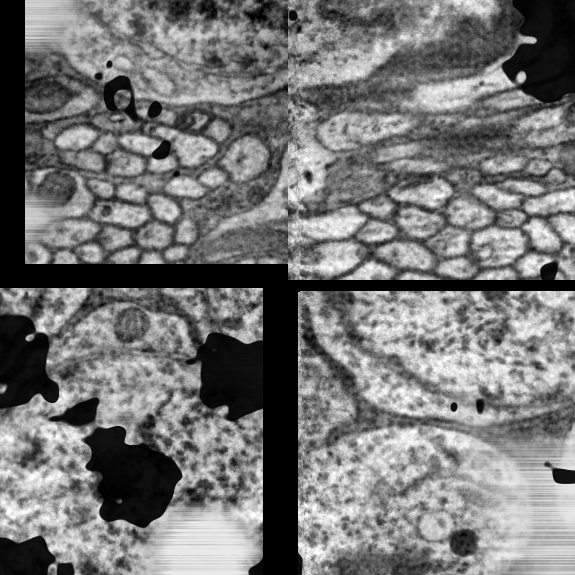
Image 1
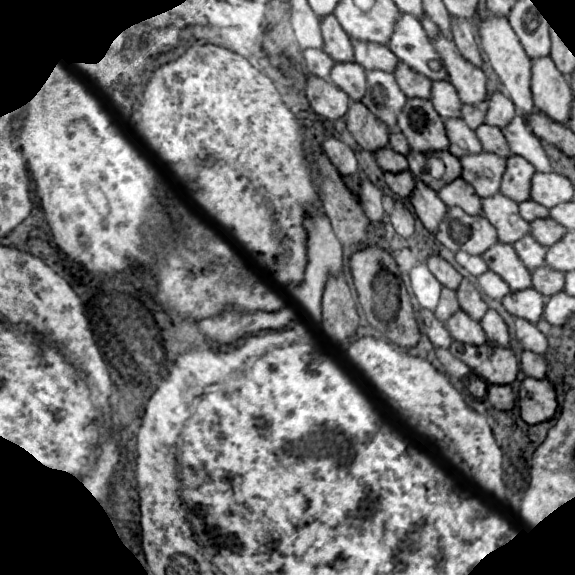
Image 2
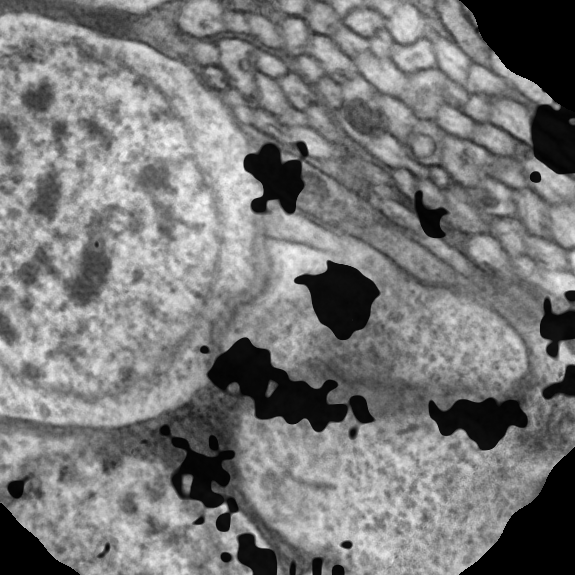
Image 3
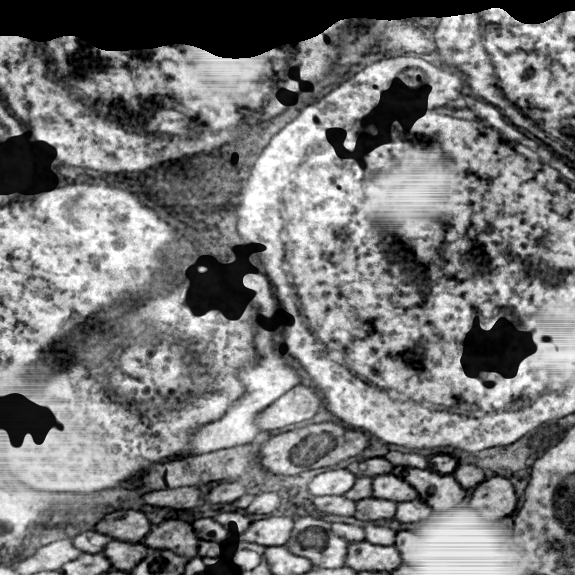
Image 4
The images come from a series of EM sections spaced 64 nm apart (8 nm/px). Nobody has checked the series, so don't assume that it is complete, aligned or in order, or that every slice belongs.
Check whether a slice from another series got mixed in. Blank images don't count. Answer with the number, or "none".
none

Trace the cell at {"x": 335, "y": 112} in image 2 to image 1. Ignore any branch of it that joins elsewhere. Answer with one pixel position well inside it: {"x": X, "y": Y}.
{"x": 433, "y": 194}

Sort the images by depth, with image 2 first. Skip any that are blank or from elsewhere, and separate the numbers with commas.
2, 4, 3, 1

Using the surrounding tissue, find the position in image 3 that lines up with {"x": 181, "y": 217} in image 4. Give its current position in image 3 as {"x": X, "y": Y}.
{"x": 228, "y": 435}

